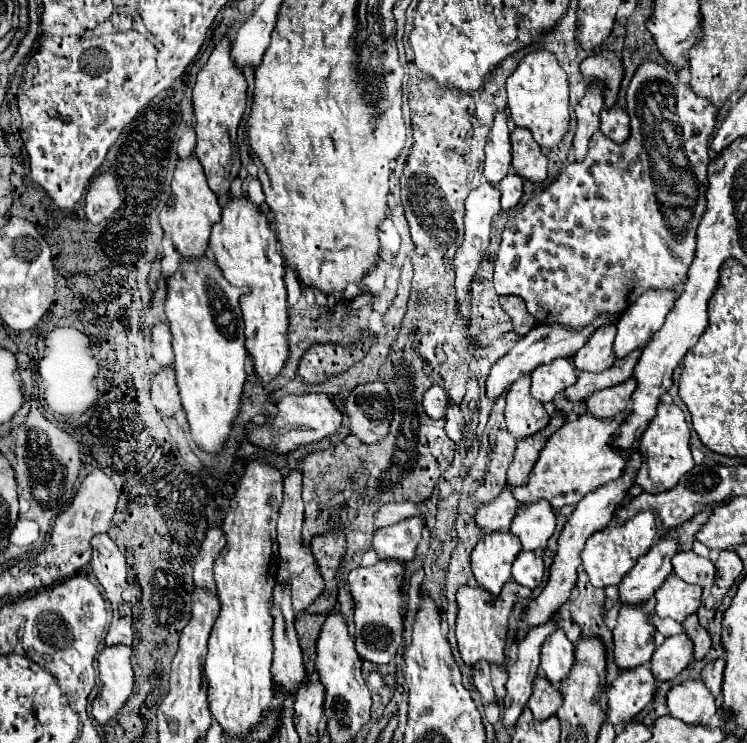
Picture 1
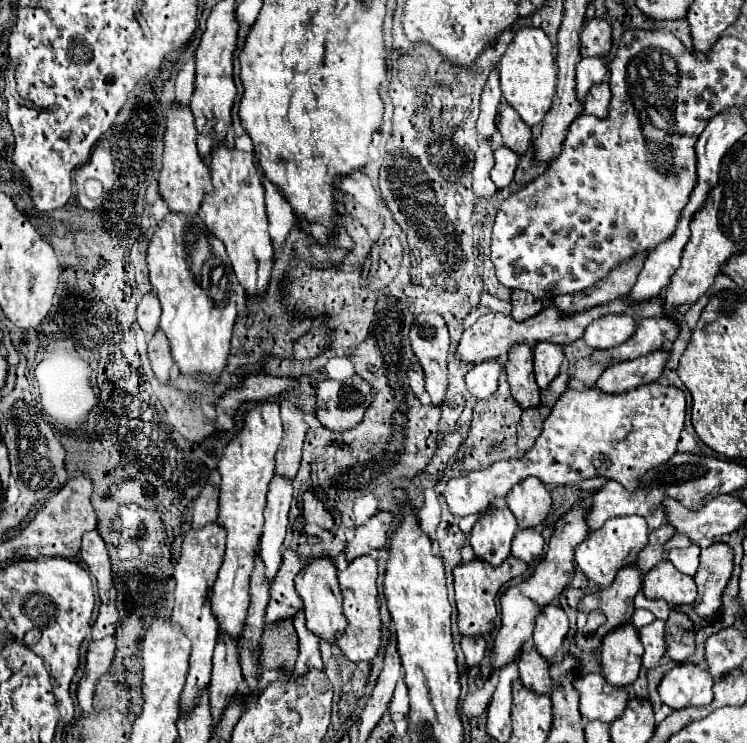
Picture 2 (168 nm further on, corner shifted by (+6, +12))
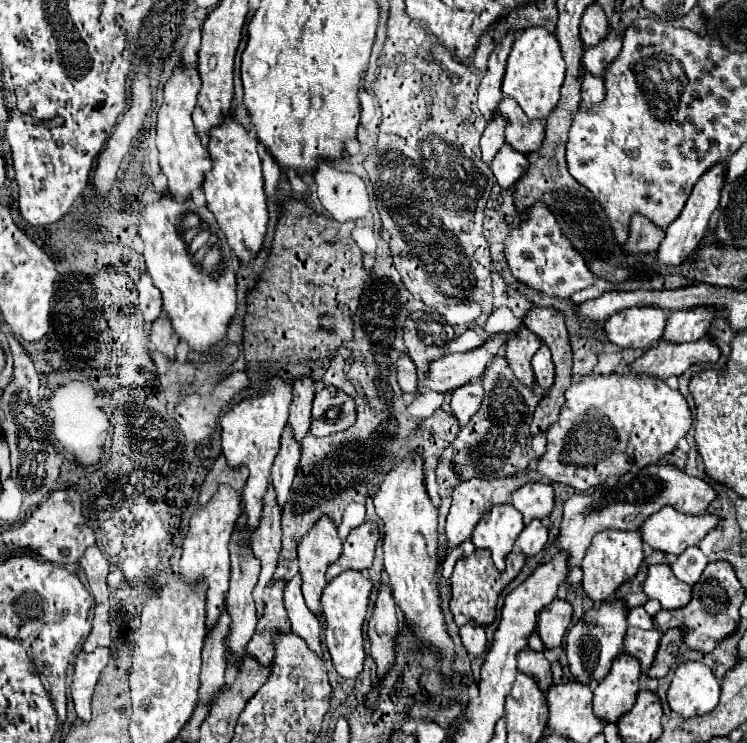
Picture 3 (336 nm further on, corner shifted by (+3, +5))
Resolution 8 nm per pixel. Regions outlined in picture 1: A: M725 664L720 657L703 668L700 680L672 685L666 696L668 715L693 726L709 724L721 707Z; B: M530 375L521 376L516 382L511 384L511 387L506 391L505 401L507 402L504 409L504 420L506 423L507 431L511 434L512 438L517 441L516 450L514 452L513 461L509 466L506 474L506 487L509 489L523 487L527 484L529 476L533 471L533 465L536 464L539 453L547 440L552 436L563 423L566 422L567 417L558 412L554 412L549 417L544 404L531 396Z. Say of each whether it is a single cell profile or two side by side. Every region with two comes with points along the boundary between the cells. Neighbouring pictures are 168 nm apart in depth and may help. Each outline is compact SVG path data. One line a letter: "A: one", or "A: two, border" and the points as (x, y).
A: two, border (699, 681), (705, 686), (719, 707)
B: two, border (550, 417), (549, 422), (544, 427), (532, 435), (518, 440)

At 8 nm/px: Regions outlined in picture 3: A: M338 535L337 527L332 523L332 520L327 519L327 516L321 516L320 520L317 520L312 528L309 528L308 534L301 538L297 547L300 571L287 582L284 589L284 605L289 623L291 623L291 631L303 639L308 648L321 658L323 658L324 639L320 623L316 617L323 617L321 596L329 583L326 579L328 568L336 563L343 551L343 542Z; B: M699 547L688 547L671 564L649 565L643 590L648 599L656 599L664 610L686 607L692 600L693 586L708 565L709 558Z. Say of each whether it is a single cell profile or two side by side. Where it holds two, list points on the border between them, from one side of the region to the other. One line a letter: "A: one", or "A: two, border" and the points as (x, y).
A: two, border (299, 574), (301, 580), (300, 589), (304, 602), (316, 616)
B: two, border (670, 565), (672, 573), (677, 578), (692, 586)

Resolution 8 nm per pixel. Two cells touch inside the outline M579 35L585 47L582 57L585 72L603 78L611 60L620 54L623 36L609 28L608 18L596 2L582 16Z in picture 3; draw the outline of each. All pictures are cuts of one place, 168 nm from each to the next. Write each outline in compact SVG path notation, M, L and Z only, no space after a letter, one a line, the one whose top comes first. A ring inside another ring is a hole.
M596 2L588 7L581 19L579 27L580 39L585 48L600 44L608 36L609 21L601 5Z
M609 28L608 36L600 44L585 48L582 57L585 72L603 78L611 60L616 59L616 56L620 54L622 44L623 36L618 35L616 30Z

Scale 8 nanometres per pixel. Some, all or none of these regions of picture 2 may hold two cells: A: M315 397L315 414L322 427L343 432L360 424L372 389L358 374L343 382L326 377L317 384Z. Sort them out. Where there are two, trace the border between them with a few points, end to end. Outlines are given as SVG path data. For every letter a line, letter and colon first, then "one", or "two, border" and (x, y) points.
A: one

